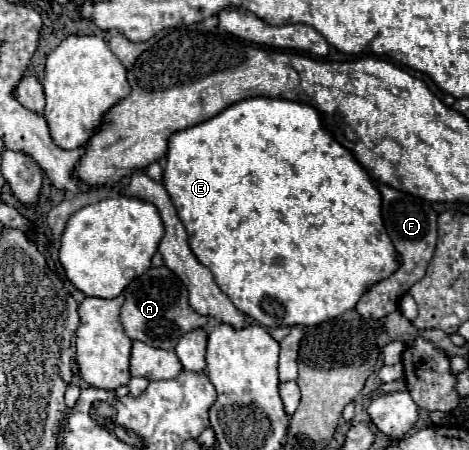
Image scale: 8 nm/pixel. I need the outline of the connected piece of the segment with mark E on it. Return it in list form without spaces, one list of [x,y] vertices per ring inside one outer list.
[[[252,97],[240,103],[230,105],[214,119],[204,121],[200,125],[188,127],[170,135],[168,139],[168,153],[166,153],[166,167],[164,167],[164,187],[178,211],[180,221],[188,233],[188,245],[196,259],[206,265],[218,287],[230,297],[236,307],[252,317],[262,327],[292,327],[292,325],[320,325],[330,321],[348,309],[354,309],[360,295],[366,291],[368,285],[392,275],[398,267],[396,251],[382,227],[382,213],[380,213],[380,195],[374,187],[370,175],[362,169],[362,165],[346,151],[340,143],[330,139],[330,133],[322,127],[318,119],[318,111],[306,103],[286,101],[286,99],[272,99],[272,97]]]

